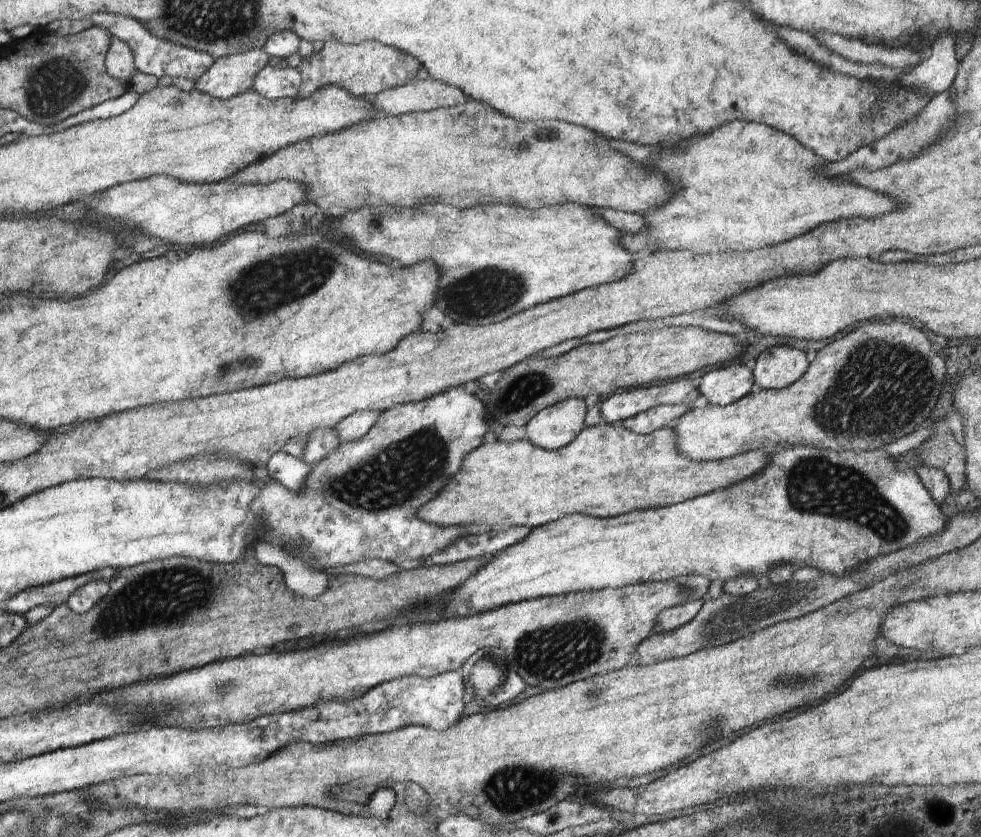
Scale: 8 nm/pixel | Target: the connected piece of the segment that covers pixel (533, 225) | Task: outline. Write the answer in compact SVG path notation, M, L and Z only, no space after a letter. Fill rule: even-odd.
M444 204L420 206L414 212L390 206L358 208L332 222L334 234L348 238L358 252L388 256L402 266L432 260L440 270L438 292L433 306L456 323L472 326L489 325L508 320L524 310L550 300L564 298L587 288L622 280L632 272L634 252L620 246L620 232L606 224L594 207L580 204L554 204L527 209L503 204L480 205L458 210Z

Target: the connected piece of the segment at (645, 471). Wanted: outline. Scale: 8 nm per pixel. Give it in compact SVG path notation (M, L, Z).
M594 425L586 427L566 448L544 450L528 439L509 442L491 439L474 452L464 456L460 472L438 492L432 502L418 508L416 516L428 524L448 528L472 526L480 520L482 530L496 526L524 526L536 528L570 514L592 514L598 518L616 518L630 510L654 510L680 504L732 484L756 476L770 464L770 455L762 450L752 450L719 461L696 461L684 458L676 446L676 432L672 427L656 429L641 435L621 425Z

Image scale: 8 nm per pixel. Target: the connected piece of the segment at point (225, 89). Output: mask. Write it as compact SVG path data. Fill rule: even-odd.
M264 49L248 50L240 54L217 58L210 68L197 78L193 89L218 100L228 100L246 94L260 70L270 64Z

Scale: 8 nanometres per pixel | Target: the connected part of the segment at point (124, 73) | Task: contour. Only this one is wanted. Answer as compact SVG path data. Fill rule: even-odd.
M112 37L110 40L110 48L105 56L105 68L114 78L114 80L130 82L132 76L136 74L134 57L130 47L122 40Z

